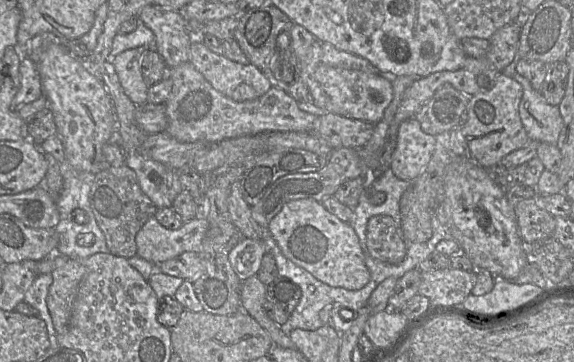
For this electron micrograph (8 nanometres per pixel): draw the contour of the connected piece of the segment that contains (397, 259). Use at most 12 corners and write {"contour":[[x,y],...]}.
{"contour":[[393,218],[367,222],[366,244],[377,261],[397,265],[406,241]]}

